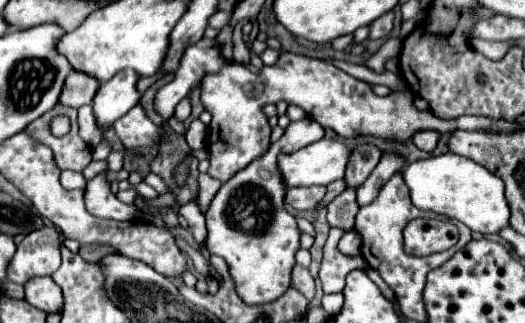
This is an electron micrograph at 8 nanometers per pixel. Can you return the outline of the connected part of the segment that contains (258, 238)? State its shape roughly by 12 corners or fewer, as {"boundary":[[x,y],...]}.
{"boundary":[[309,117],[221,185],[207,249],[249,305],[291,287],[301,247],[277,155],[323,139]]}

